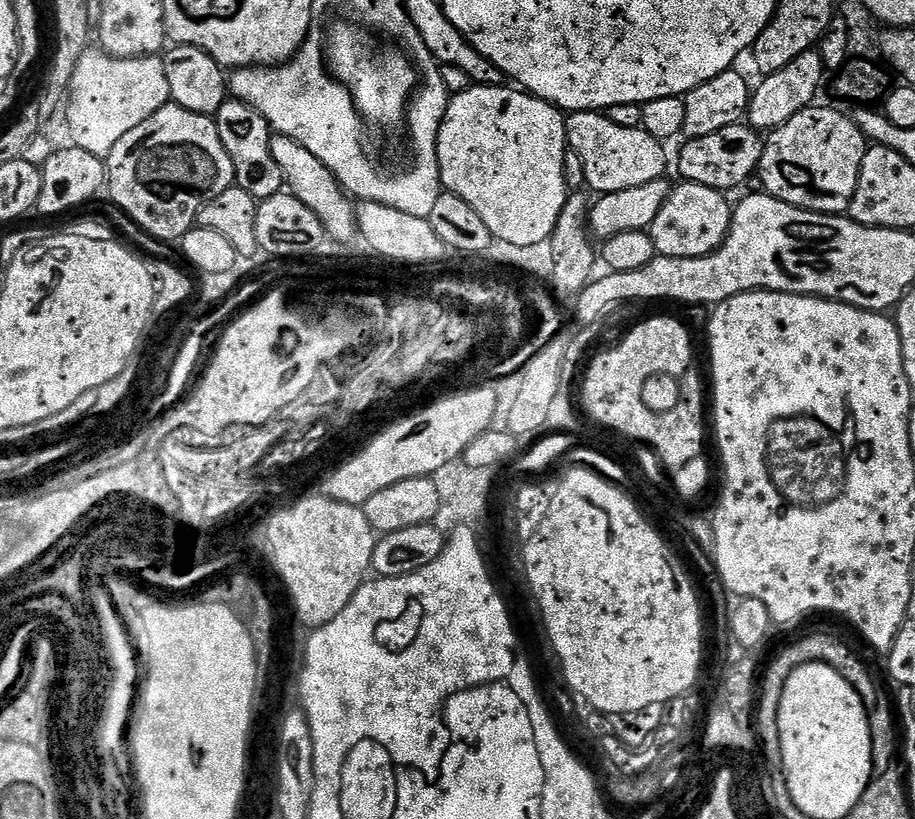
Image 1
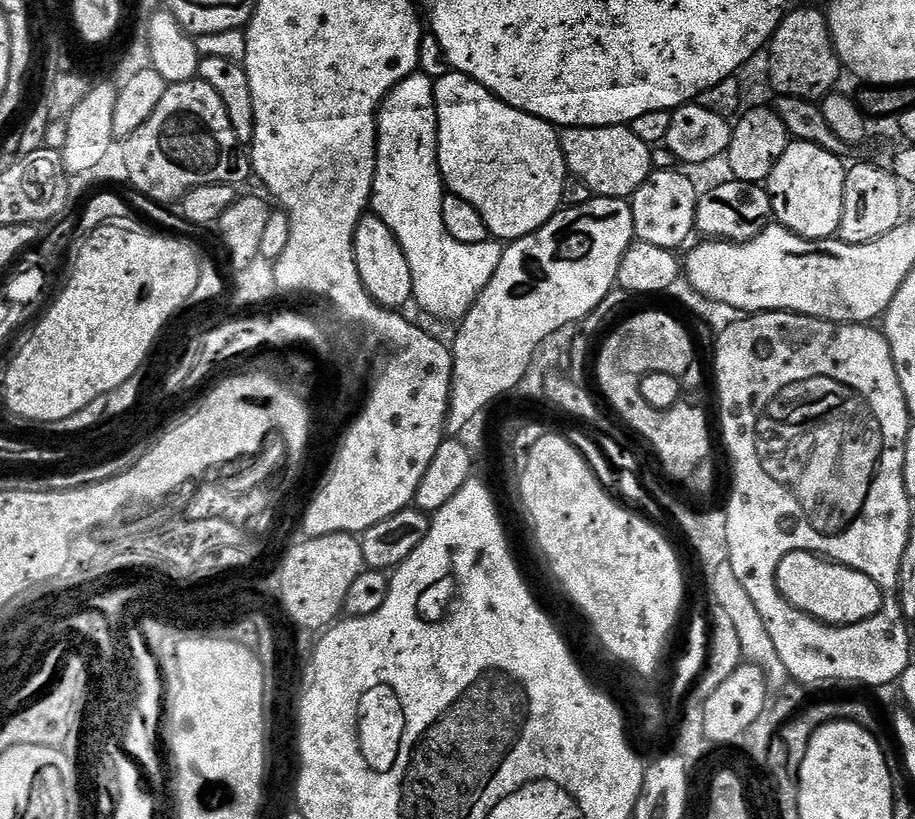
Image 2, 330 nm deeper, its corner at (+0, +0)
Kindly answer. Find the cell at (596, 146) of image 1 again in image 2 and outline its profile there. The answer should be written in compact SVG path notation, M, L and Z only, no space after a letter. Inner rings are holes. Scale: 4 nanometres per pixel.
M610 124L607 128L566 128L563 129L560 138L560 148L564 151L564 163L567 164L569 173L575 179L579 180L581 185L589 193L595 194L597 196L619 196L621 198L630 198L638 190L638 186L642 186L642 182L646 182L648 175L654 170L654 165L652 162L653 149L646 142L642 142L642 138L638 138L638 134L632 132L631 127L622 124Z

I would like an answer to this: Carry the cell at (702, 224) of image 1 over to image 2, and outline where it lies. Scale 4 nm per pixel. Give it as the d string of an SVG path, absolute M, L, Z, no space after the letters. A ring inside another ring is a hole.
M653 170L646 182L642 182L642 186L638 186L638 190L630 197L635 239L639 242L650 242L652 246L683 249L696 232L697 199L698 195L689 179L680 170Z

